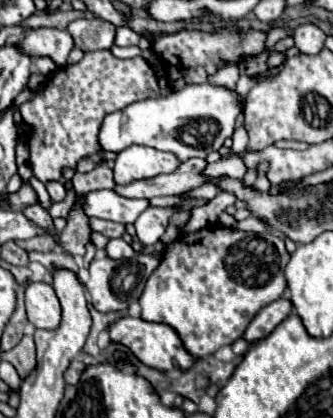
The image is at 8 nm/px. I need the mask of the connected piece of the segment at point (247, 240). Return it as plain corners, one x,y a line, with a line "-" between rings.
209,225
195,233
183,233
177,241
165,247
161,265
151,273
145,285
145,291
139,299
143,309
141,317
145,321
171,325
191,355
197,359
209,357
219,347
237,341
257,311
285,293
287,261
289,253
285,249
283,237
277,237
277,233
247,233
221,225

